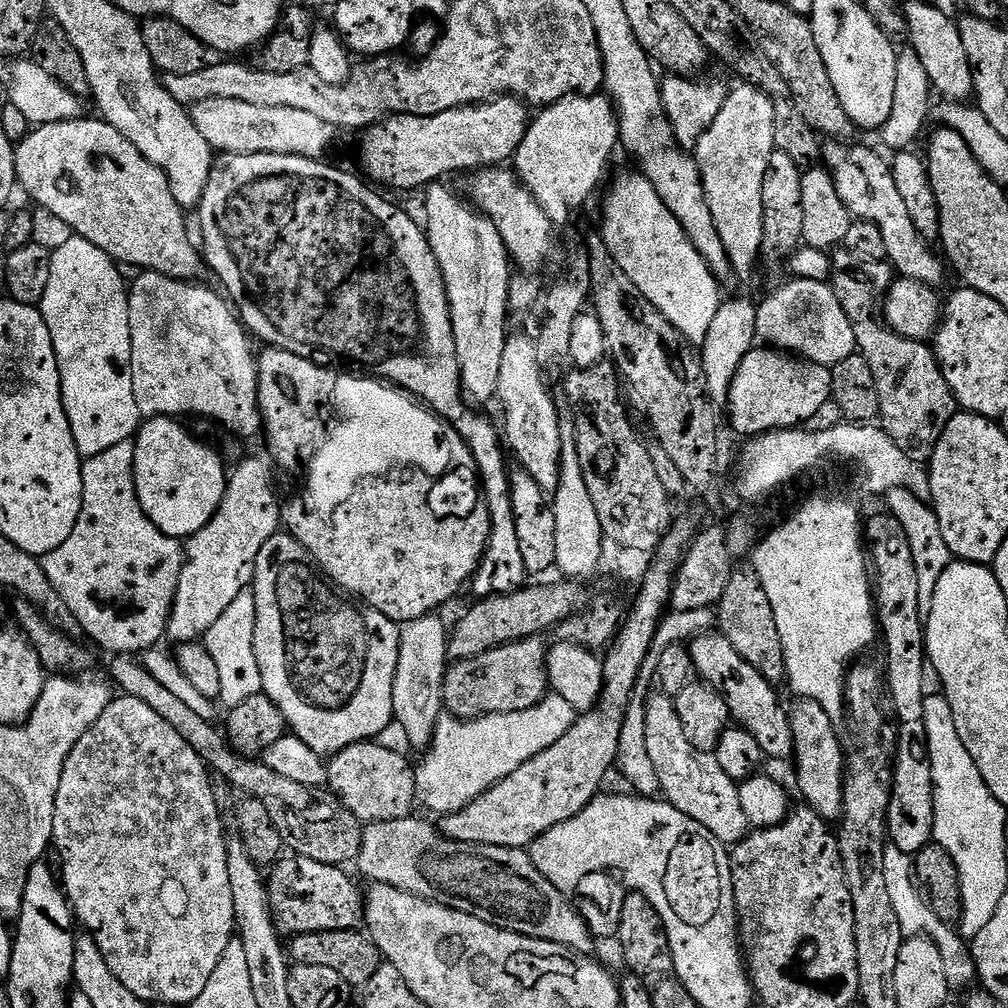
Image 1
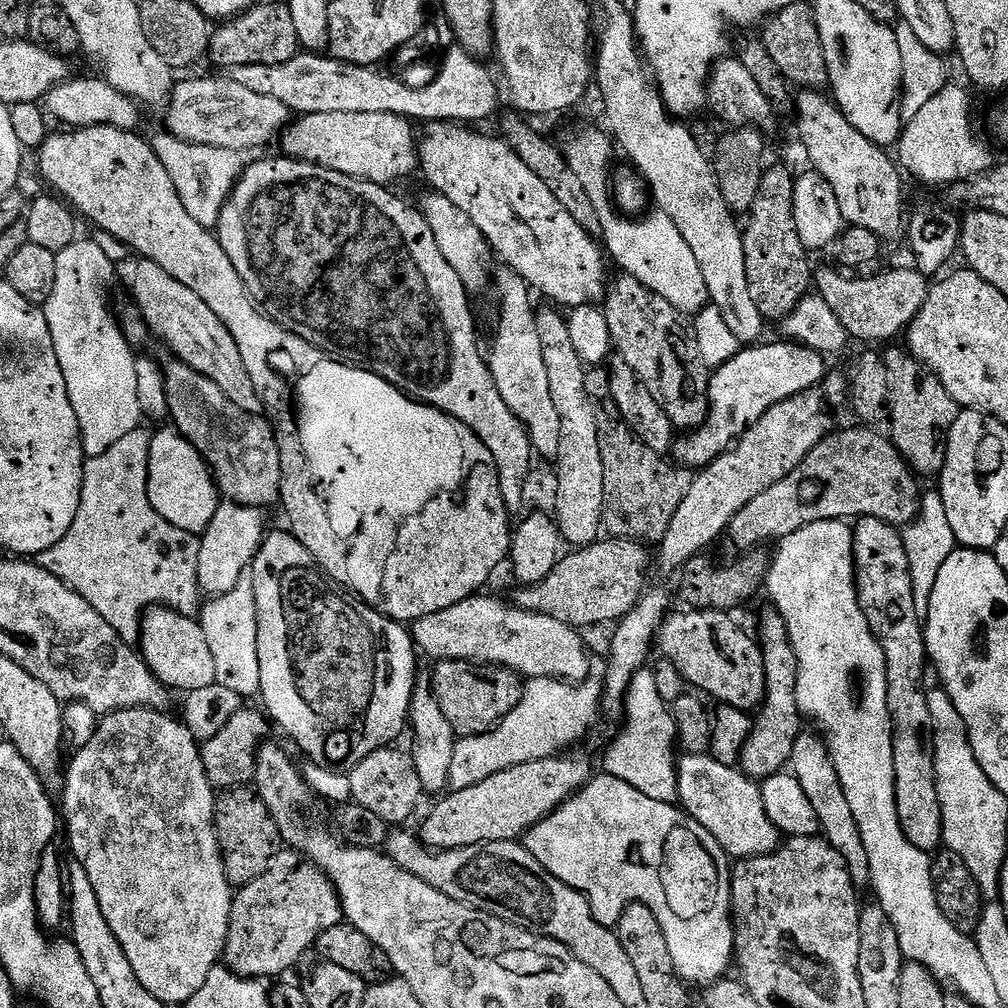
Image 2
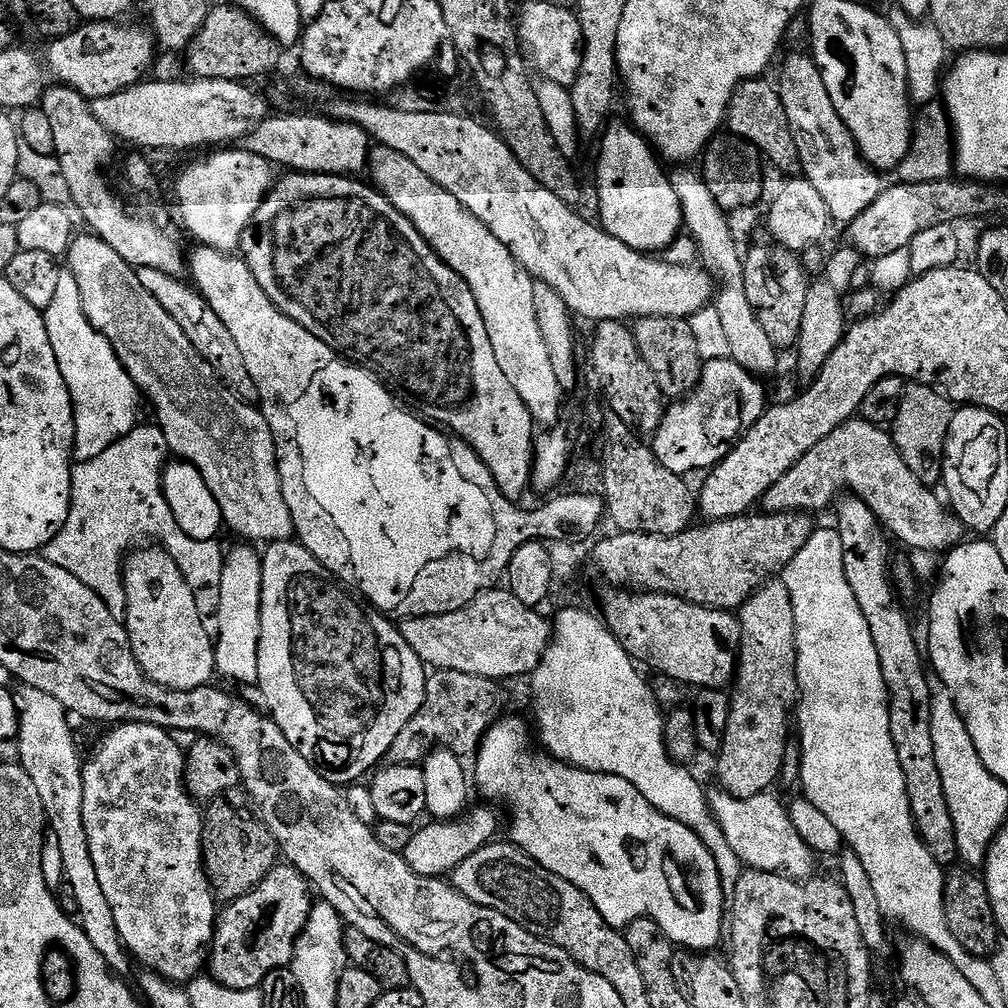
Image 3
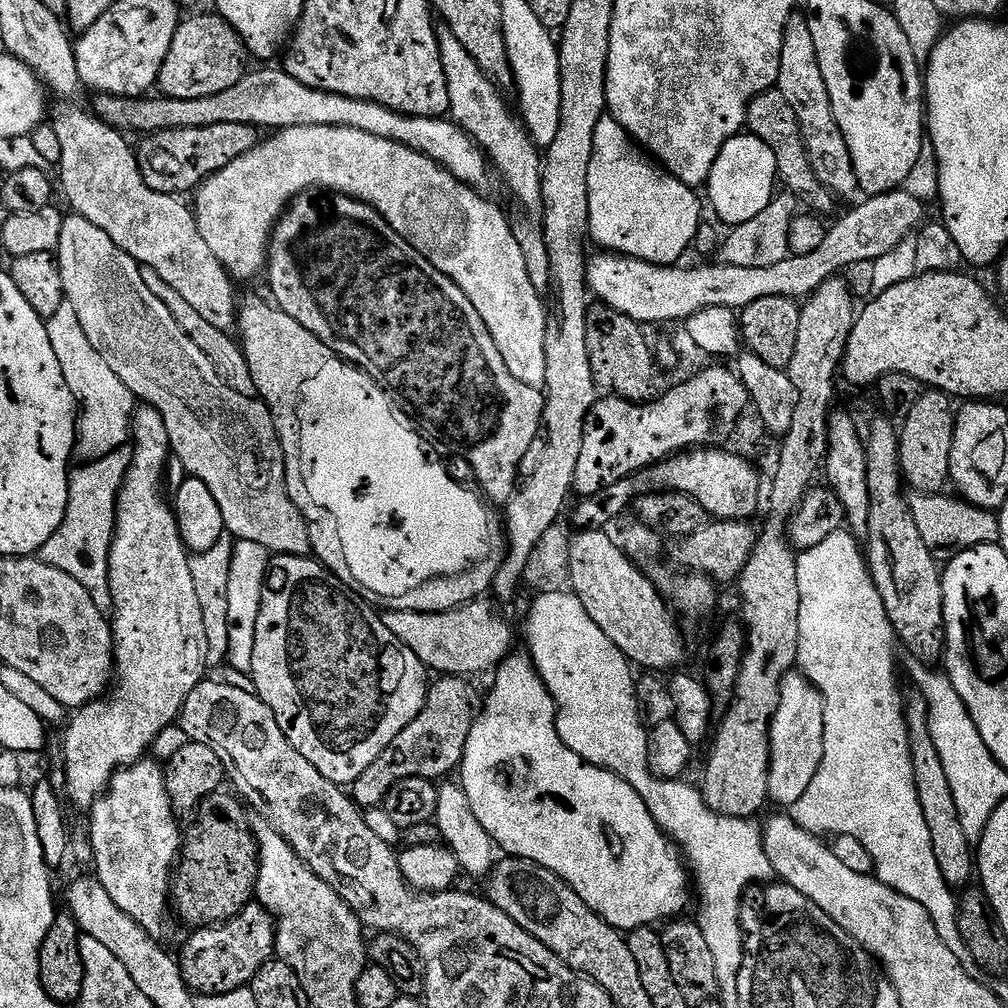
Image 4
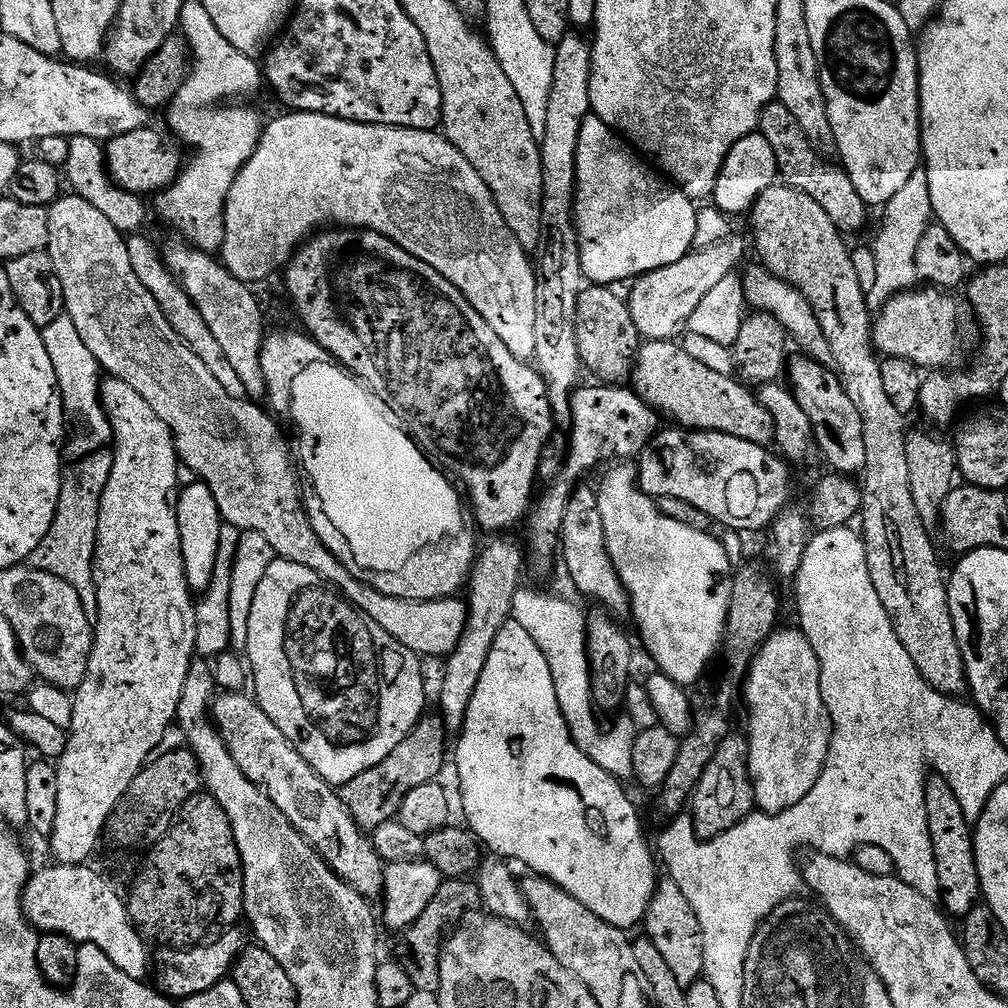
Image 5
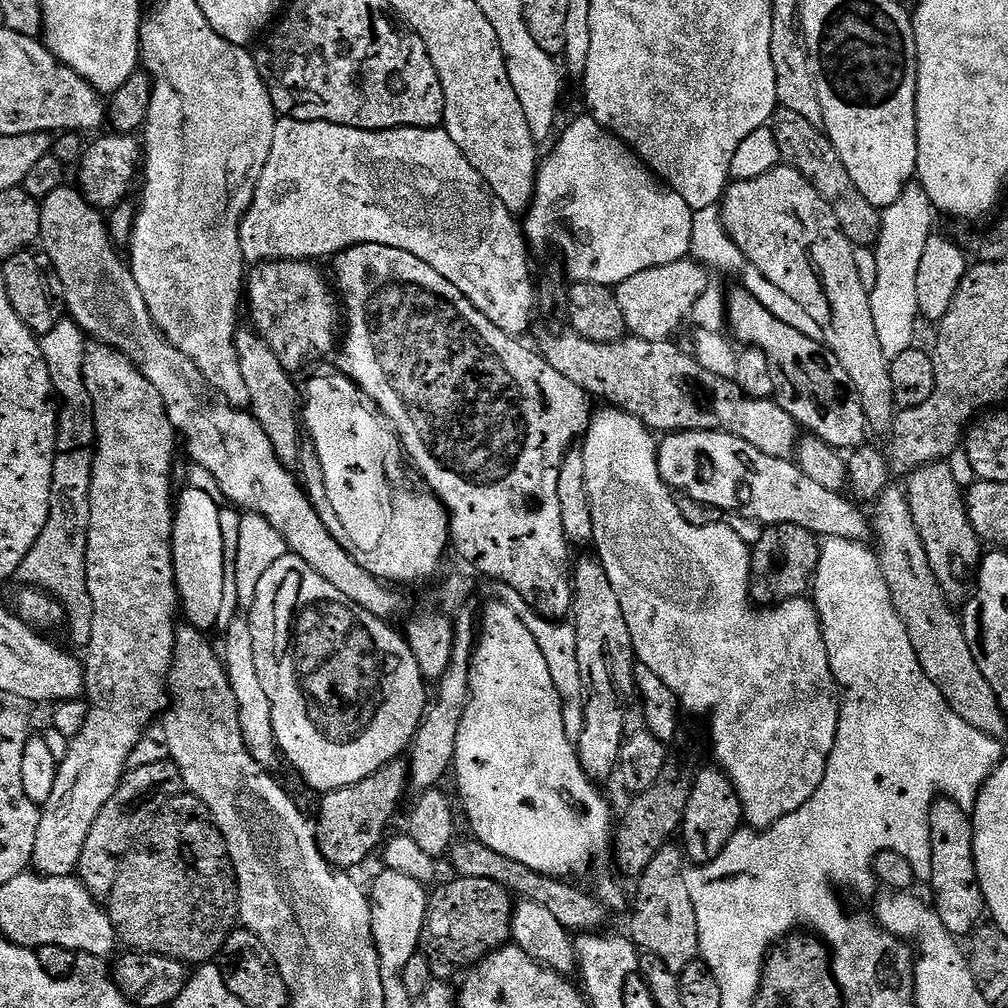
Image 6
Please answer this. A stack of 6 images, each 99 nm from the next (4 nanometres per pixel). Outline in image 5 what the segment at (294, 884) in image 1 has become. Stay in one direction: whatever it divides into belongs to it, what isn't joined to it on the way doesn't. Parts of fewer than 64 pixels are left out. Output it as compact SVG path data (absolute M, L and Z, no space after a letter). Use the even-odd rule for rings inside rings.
M233 926L227 932L221 932L219 937L211 942L196 945L195 948L169 948L161 947L160 952L154 956L154 981L155 987L165 996L176 1002L183 1002L194 994L202 994L222 981L229 979L230 973L236 967L236 960L244 953L245 929Z

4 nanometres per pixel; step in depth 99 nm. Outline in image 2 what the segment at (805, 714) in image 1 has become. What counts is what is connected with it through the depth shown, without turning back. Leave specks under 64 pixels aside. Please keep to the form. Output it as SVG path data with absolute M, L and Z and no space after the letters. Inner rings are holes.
M801 731L793 739L791 774L794 778L798 778L798 786L802 786L807 801L810 802L810 806L814 806L814 814L820 823L823 839L827 840L834 850L838 850L838 854L844 859L852 883L857 886L867 885L870 881L870 862L866 854L866 846L862 846L862 834L858 830L858 824L854 822L850 804L844 797L838 772L834 770L832 759L828 757L828 748L819 735L809 732Z

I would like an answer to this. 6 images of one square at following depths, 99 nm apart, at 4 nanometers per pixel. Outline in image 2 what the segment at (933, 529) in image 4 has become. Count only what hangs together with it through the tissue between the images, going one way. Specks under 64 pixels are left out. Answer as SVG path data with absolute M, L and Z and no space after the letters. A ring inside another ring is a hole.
M868 426L856 427L860 428L833 431L831 436L818 442L818 446L814 446L814 450L810 450L810 454L806 454L804 461L790 474L786 474L786 478L774 482L770 490L762 490L762 494L758 494L754 502L742 506L742 510L734 514L734 518L728 523L726 540L737 548L737 553L747 554L761 546L768 546L764 544L770 543L771 540L782 541L799 528L805 528L814 522L843 521L848 518L844 516L881 520L897 526L907 526L915 520L918 511L918 491L916 492L916 484L912 481L913 473L904 463L900 452L887 435L879 436L878 433L872 432L876 430Z

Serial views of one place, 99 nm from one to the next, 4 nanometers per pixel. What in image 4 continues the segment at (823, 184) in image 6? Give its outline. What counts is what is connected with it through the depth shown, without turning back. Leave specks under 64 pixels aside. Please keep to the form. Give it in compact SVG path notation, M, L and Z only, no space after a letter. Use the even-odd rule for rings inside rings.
M774 87L762 92L748 102L748 116L746 128L751 135L762 138L770 150L774 150L774 162L776 174L781 185L784 184L789 193L795 196L797 201L809 204L811 211L816 214L828 212L838 203L837 197L829 188L822 186L818 180L818 174L814 174L812 164L804 153L804 140L800 137L798 116L791 109L790 102L781 94L779 88Z

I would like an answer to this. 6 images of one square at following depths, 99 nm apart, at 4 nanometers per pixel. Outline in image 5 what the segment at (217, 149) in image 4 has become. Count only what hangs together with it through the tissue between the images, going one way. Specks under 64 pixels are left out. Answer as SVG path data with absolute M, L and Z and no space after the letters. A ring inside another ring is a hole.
M149 126L130 130L130 134L122 134L107 141L104 149L104 158L112 183L141 198L147 197L147 192L159 194L170 187L179 178L180 169L186 163L181 145L167 131L155 132L154 128Z

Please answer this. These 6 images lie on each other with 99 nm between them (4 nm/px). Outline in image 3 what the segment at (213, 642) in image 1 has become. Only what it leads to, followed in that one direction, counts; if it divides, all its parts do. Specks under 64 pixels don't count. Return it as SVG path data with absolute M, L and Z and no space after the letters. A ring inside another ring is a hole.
M240 542L237 548L228 548L224 558L224 569L222 570L222 582L220 583L220 609L215 614L214 623L216 628L214 632L214 647L216 649L216 671L222 677L233 680L236 684L258 685L258 642L260 641L260 611L262 610L262 556L259 551L255 552L255 547L247 543Z

